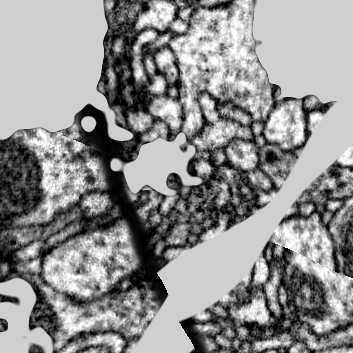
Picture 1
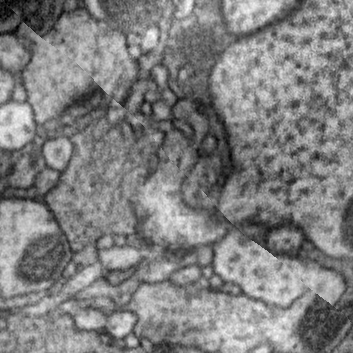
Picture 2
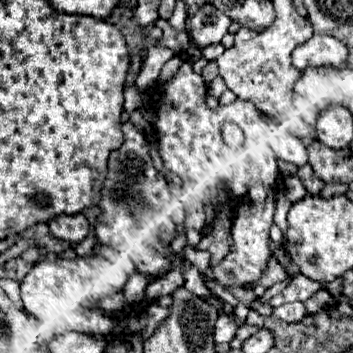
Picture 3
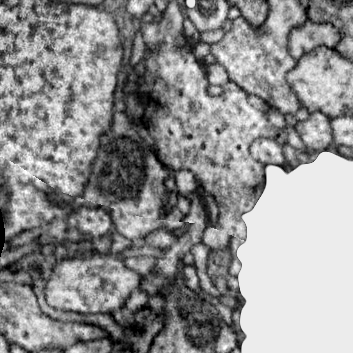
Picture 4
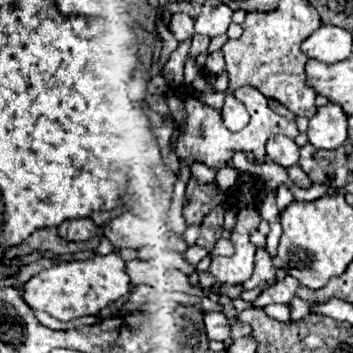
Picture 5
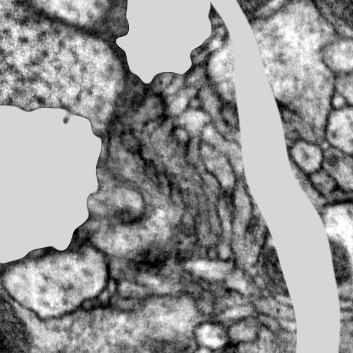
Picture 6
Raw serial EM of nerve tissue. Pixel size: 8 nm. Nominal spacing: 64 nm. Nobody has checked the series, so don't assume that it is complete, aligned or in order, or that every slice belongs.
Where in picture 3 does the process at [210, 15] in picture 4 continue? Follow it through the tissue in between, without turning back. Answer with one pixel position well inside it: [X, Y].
[209, 26]

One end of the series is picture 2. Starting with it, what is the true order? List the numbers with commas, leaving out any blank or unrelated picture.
2, 6, 1, 5, 3, 4

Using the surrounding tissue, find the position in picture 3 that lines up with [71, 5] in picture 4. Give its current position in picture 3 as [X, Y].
[76, 15]

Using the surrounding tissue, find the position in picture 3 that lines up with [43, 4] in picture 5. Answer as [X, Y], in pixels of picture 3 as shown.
[34, 4]

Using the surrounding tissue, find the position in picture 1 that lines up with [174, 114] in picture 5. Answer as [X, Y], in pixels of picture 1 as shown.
[130, 119]

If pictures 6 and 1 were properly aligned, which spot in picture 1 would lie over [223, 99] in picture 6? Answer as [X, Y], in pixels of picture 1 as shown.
[196, 89]

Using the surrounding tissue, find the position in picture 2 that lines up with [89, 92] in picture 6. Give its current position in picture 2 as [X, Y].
[246, 96]

